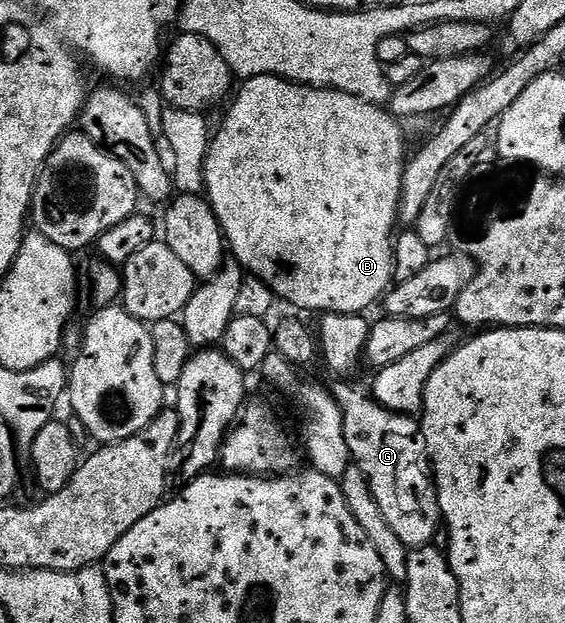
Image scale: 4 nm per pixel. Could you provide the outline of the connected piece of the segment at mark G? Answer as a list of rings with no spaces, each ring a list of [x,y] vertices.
[[[352,383],[340,384],[344,385],[332,385],[330,390],[344,413],[345,437],[349,455],[362,471],[362,475],[366,475],[378,508],[382,511],[386,523],[390,523],[390,531],[394,531],[394,535],[398,535],[398,539],[402,539],[402,543],[409,549],[433,544],[435,532],[442,526],[442,518],[436,487],[426,468],[426,450],[421,422],[415,416],[395,413],[382,407],[377,401],[373,401],[365,390],[363,393],[362,390],[348,385]]]

